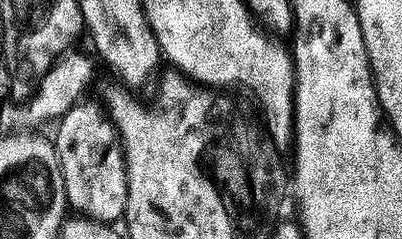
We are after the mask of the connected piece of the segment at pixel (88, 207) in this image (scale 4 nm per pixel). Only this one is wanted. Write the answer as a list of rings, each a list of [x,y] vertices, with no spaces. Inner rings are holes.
[[[78,102],[67,109],[64,116],[56,121],[57,157],[59,166],[63,170],[63,186],[68,207],[74,213],[87,216],[91,220],[102,222],[117,222],[124,217],[127,206],[127,170],[125,169],[125,153],[121,151],[121,142],[117,128],[109,119],[108,112],[100,103],[85,104]]]

